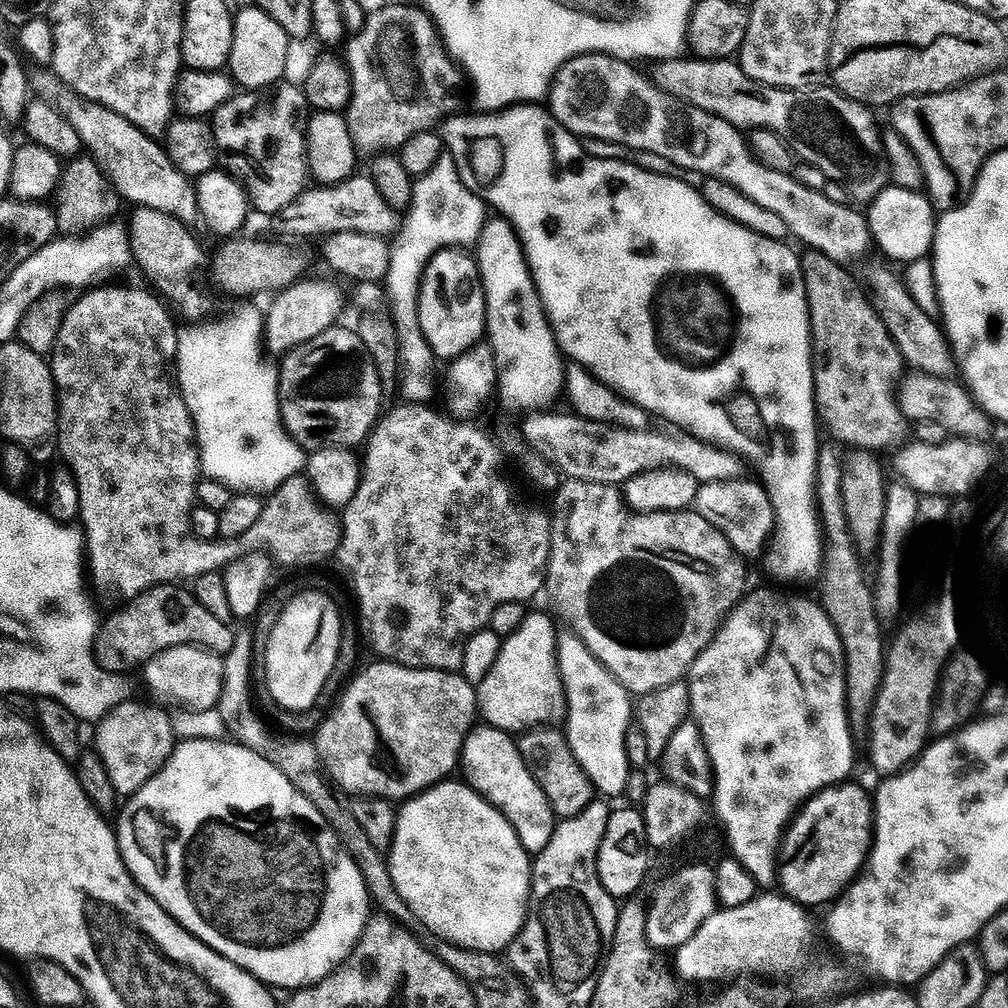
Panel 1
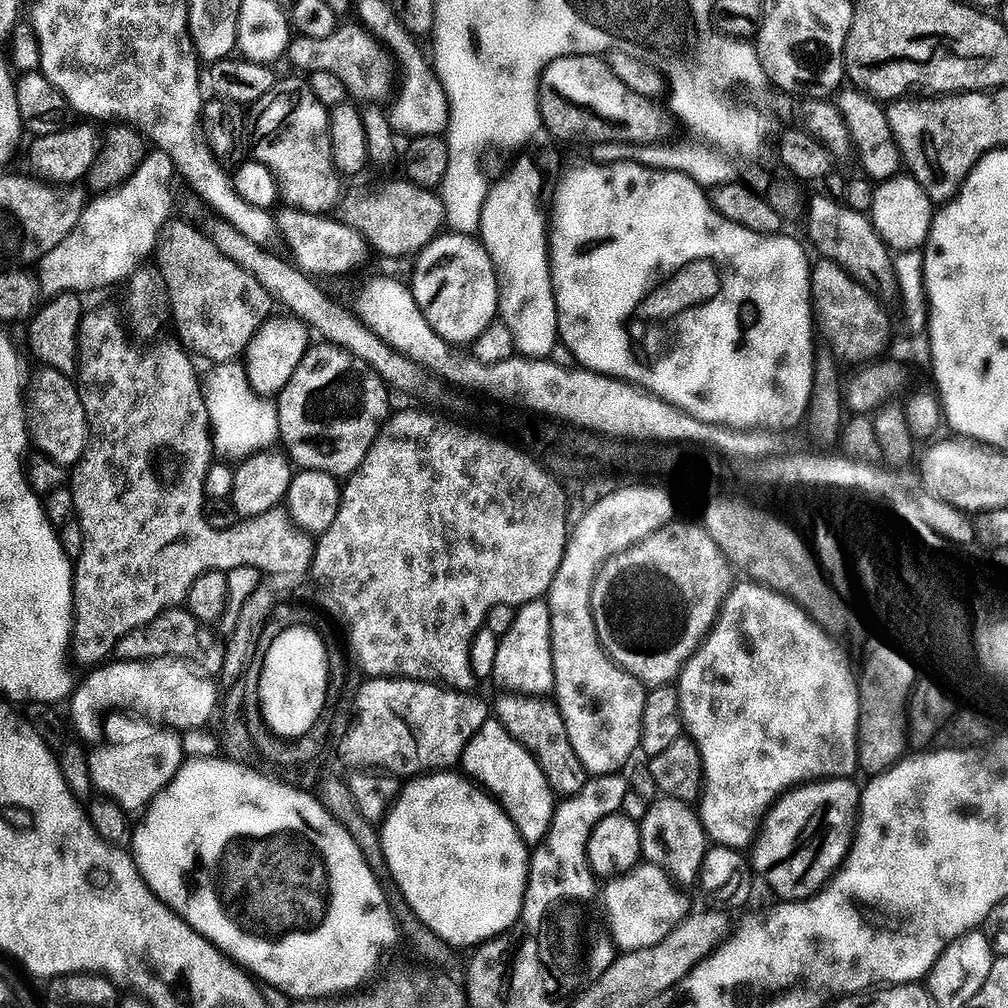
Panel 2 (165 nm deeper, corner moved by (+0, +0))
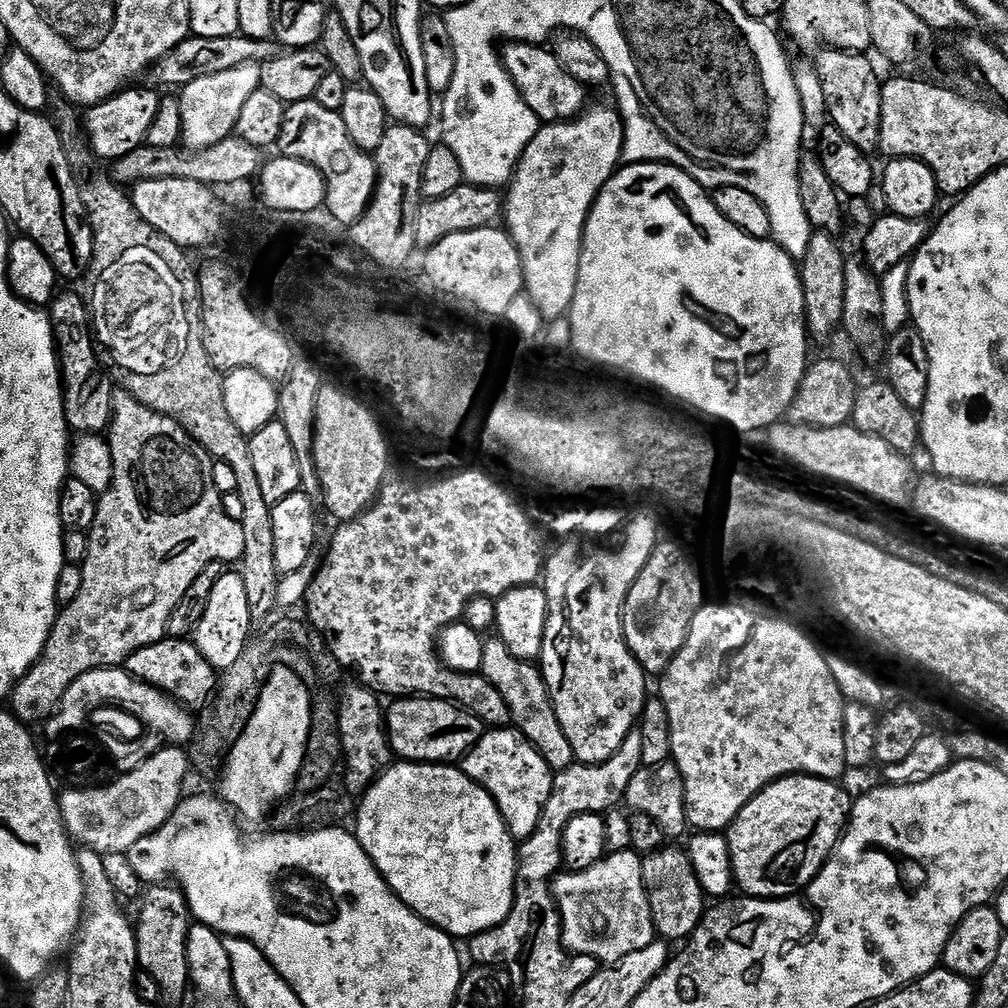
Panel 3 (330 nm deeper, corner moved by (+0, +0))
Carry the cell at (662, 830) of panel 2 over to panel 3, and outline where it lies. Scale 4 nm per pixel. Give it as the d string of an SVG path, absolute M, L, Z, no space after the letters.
M661 846L643 857L642 867L644 889L648 892L655 935L661 941L687 941L691 937L692 931L700 925L706 911L706 897L688 862L687 851L683 847Z

